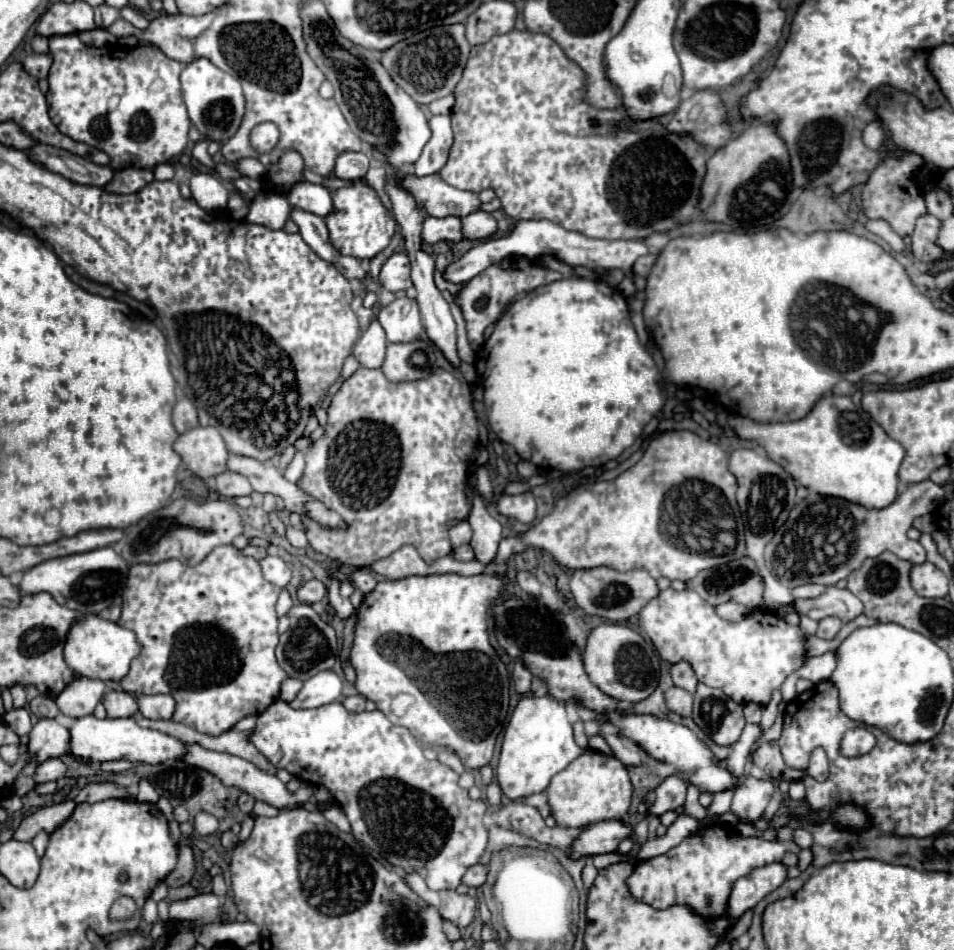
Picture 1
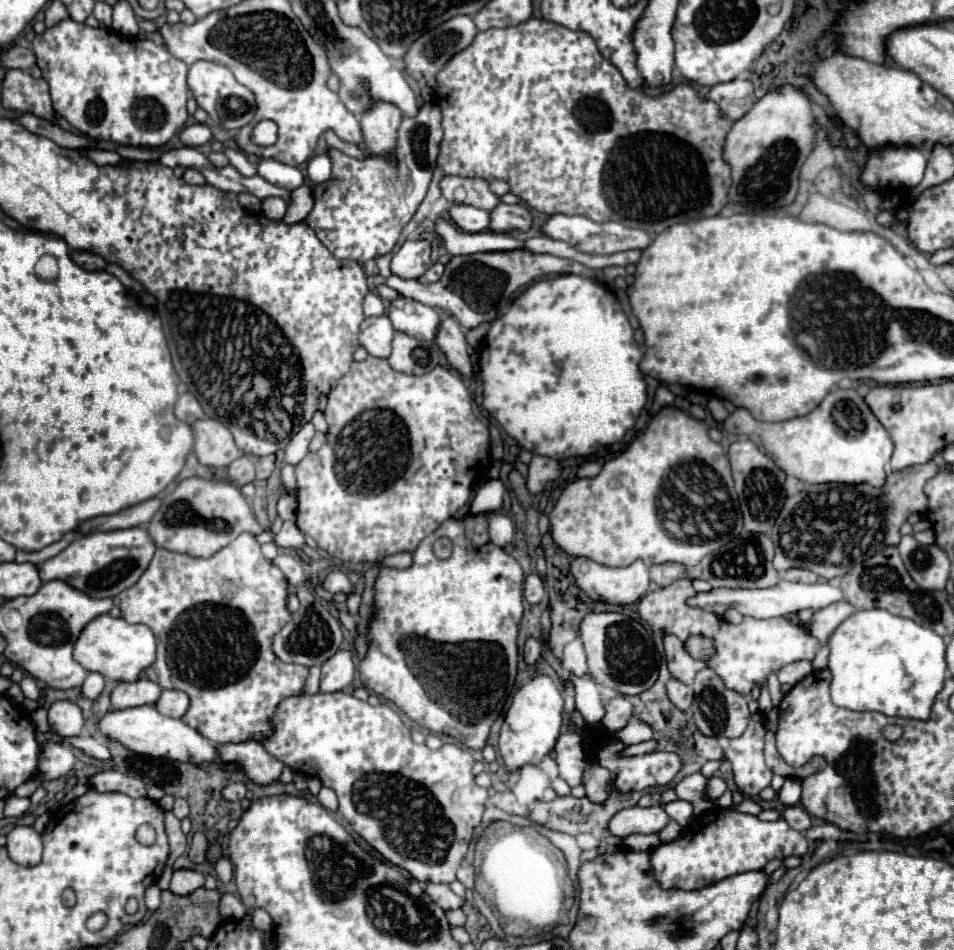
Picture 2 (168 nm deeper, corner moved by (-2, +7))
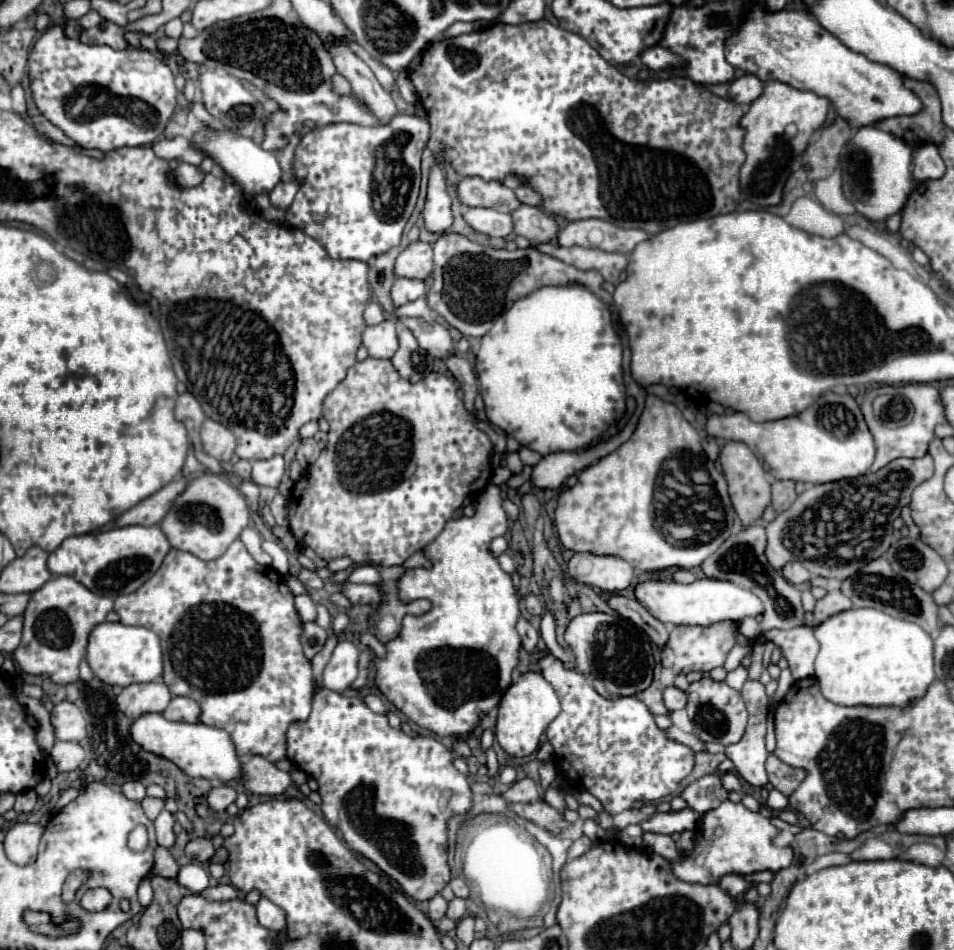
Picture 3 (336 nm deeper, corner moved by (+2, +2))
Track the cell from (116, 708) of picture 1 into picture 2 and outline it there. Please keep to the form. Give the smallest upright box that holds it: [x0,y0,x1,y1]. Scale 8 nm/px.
[111,679,161,709]

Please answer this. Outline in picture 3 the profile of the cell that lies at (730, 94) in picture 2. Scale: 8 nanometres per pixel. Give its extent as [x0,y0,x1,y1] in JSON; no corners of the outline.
[731,74,763,104]

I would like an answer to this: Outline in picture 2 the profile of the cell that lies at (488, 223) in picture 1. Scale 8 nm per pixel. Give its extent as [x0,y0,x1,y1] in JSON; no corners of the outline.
[489,203,531,233]

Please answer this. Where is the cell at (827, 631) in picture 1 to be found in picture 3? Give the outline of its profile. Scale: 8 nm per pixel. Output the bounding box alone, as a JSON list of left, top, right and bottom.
[813,590,851,626]

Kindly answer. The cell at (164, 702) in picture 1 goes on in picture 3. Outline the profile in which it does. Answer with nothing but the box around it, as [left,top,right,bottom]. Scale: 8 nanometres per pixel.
[163,696,199,722]

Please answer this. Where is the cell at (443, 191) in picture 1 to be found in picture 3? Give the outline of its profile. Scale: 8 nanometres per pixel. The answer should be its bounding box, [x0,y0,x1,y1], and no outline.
[459,178,521,212]

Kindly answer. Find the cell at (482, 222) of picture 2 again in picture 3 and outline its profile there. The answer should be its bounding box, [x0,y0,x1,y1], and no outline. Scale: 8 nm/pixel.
[465,208,513,238]

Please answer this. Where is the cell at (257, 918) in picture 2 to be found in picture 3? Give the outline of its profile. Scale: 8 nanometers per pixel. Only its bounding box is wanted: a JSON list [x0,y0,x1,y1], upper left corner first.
[257,896,287,932]

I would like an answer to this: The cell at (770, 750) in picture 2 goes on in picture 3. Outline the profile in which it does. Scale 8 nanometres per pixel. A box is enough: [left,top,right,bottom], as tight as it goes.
[767,754,801,796]

